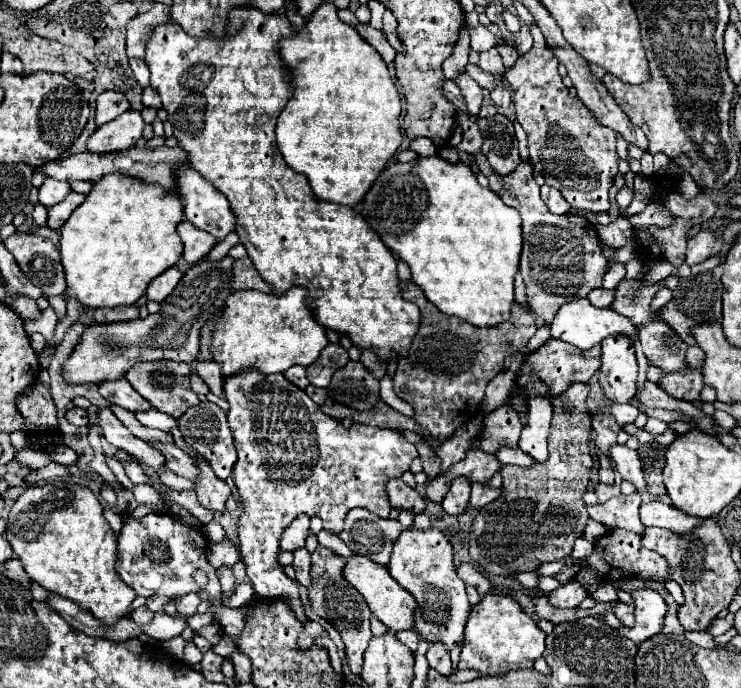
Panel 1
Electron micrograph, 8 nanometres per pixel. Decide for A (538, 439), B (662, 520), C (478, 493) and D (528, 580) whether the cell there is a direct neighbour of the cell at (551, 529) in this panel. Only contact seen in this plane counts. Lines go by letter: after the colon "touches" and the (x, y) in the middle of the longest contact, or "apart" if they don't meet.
A: touches (548, 434)
B: apart
C: touches (492, 501)
D: touches (520, 571)

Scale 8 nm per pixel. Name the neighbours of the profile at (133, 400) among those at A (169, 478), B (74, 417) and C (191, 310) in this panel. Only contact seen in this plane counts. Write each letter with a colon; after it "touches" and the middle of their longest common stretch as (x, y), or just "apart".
A: apart
B: apart
C: touches (112, 380)

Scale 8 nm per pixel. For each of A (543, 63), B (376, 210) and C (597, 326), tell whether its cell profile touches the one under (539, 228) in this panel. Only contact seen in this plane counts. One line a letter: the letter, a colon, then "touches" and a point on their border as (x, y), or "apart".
A: touches (532, 167)
B: touches (521, 226)
C: touches (557, 312)

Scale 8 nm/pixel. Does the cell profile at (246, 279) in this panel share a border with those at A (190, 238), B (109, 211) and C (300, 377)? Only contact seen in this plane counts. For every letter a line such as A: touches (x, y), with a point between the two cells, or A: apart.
A: apart
B: apart
C: apart

